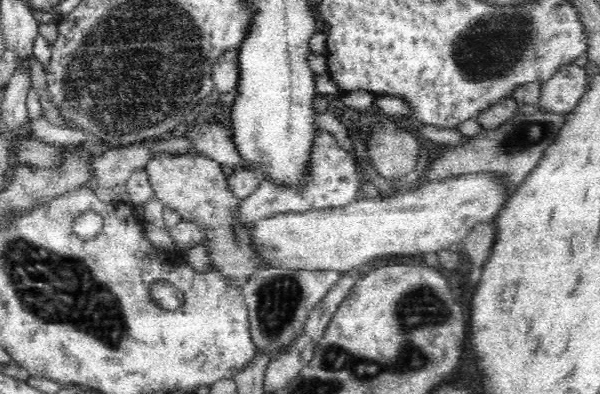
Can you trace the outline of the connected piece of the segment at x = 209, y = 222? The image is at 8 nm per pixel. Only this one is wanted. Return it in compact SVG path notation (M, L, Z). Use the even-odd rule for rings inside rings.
M198 153L162 154L147 163L145 168L156 195L155 199L158 199L163 206L174 209L183 222L194 223L202 229L204 235L201 244L207 249L210 269L220 276L227 287L236 287L243 291L257 271L263 271L271 266L255 247L252 224L239 218L239 207L243 199L239 198L231 188L229 176L225 175L221 164Z

